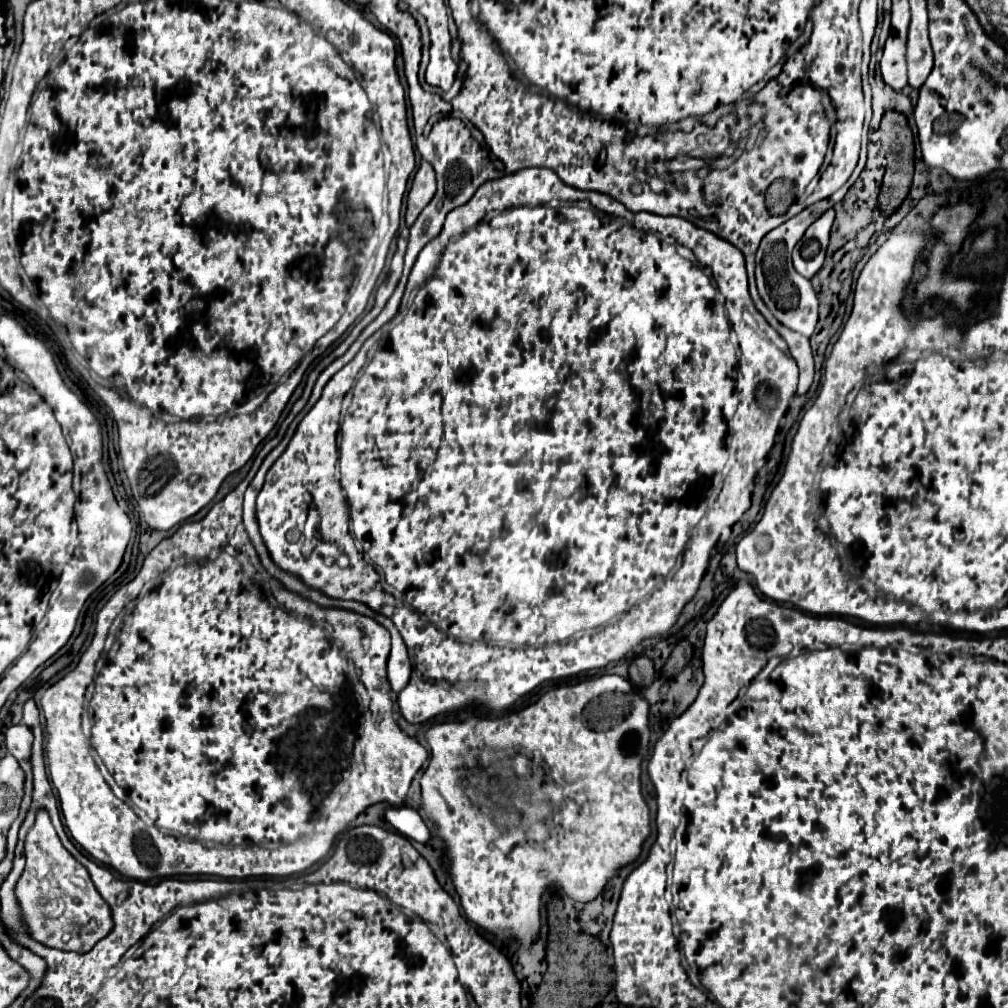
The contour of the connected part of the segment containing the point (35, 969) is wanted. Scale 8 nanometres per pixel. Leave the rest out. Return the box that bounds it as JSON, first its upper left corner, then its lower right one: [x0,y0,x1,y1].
[6,946,46,994]

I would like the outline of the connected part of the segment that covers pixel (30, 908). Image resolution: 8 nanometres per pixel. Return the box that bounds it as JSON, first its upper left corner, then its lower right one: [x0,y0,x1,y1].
[16,812,112,952]

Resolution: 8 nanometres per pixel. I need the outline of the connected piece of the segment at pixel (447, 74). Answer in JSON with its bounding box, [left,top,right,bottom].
[430,26,456,88]

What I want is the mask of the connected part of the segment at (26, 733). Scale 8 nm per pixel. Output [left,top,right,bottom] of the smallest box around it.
[6,724,32,788]

